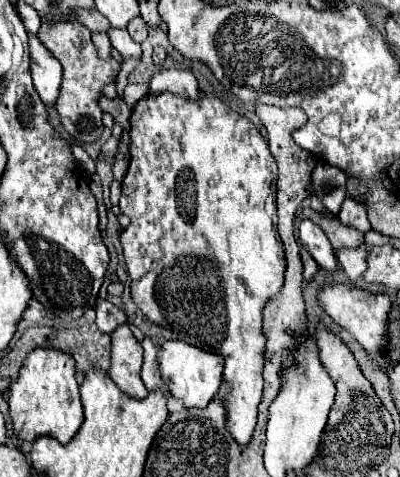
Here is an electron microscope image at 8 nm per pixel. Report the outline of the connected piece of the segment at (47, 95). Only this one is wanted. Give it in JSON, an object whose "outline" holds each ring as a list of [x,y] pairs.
{"outline":[[[28,33],[28,47],[30,47],[30,73],[34,79],[34,87],[46,105],[54,105],[62,83],[62,65],[40,43],[38,35]]]}

